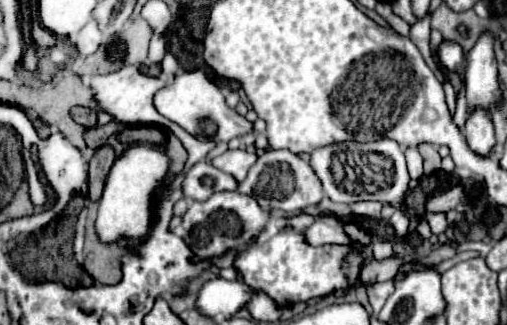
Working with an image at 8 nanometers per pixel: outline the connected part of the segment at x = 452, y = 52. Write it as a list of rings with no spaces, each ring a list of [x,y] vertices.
[[[442,42],[440,44],[440,50],[438,50],[438,56],[440,56],[440,64],[448,70],[456,70],[462,74],[466,62],[462,58],[462,48],[458,44],[452,44],[452,42]]]

